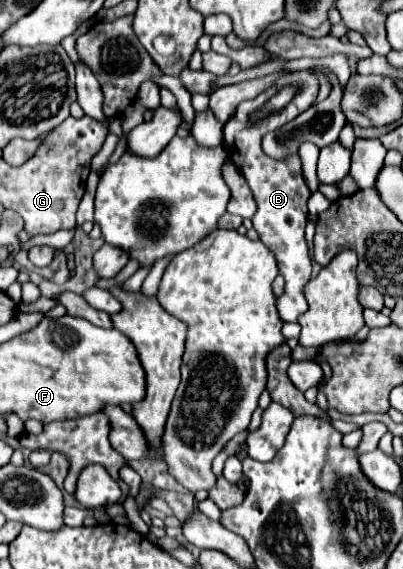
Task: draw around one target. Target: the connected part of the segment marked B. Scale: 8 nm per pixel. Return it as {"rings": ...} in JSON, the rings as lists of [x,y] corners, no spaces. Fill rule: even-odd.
{"rings":[[[306,69],[306,71],[294,71],[288,73],[284,77],[280,77],[276,83],[272,83],[266,91],[262,91],[256,99],[244,101],[236,107],[236,113],[232,115],[232,119],[228,119],[228,123],[224,125],[224,143],[226,143],[226,153],[228,159],[234,161],[234,165],[240,169],[240,173],[246,177],[254,199],[258,203],[256,215],[252,217],[254,229],[260,235],[260,241],[274,253],[276,263],[280,267],[280,275],[286,279],[284,285],[284,293],[276,299],[276,307],[280,311],[280,317],[284,321],[296,321],[306,309],[308,303],[304,299],[302,287],[310,281],[310,271],[312,271],[312,259],[308,255],[308,247],[306,247],[306,239],[304,239],[304,227],[306,227],[306,219],[308,219],[308,209],[306,203],[312,195],[312,191],[306,185],[304,173],[302,173],[302,163],[300,163],[300,155],[288,155],[286,159],[278,161],[278,159],[270,159],[264,151],[262,151],[262,137],[268,131],[276,131],[282,125],[290,123],[292,119],[296,119],[302,111],[306,111],[316,95],[318,95],[318,77]],[[288,83],[302,83],[300,93],[290,101],[290,105],[282,111],[282,117],[268,117],[262,123],[254,125],[254,127],[244,127],[248,123],[248,113],[256,111],[258,107],[262,107],[272,95],[276,95],[280,91],[280,87],[288,85]]]}

